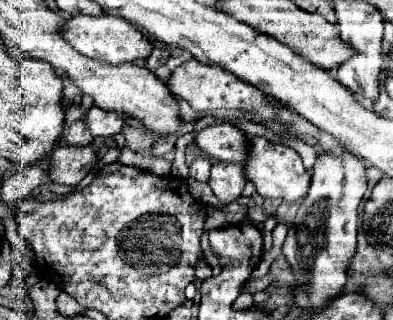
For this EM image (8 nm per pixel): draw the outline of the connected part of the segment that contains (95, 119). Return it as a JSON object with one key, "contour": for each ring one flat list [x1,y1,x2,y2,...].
{"contour":[[92,106,92,108,88,108,88,110,84,112,82,122,84,122,84,126,90,130,90,134,96,136,96,138,98,138,98,136,102,136,102,138,114,136,114,134,118,134,120,128,122,128,122,118,120,118,120,114,112,114,112,112,100,110,100,108,96,108,96,106]]}

